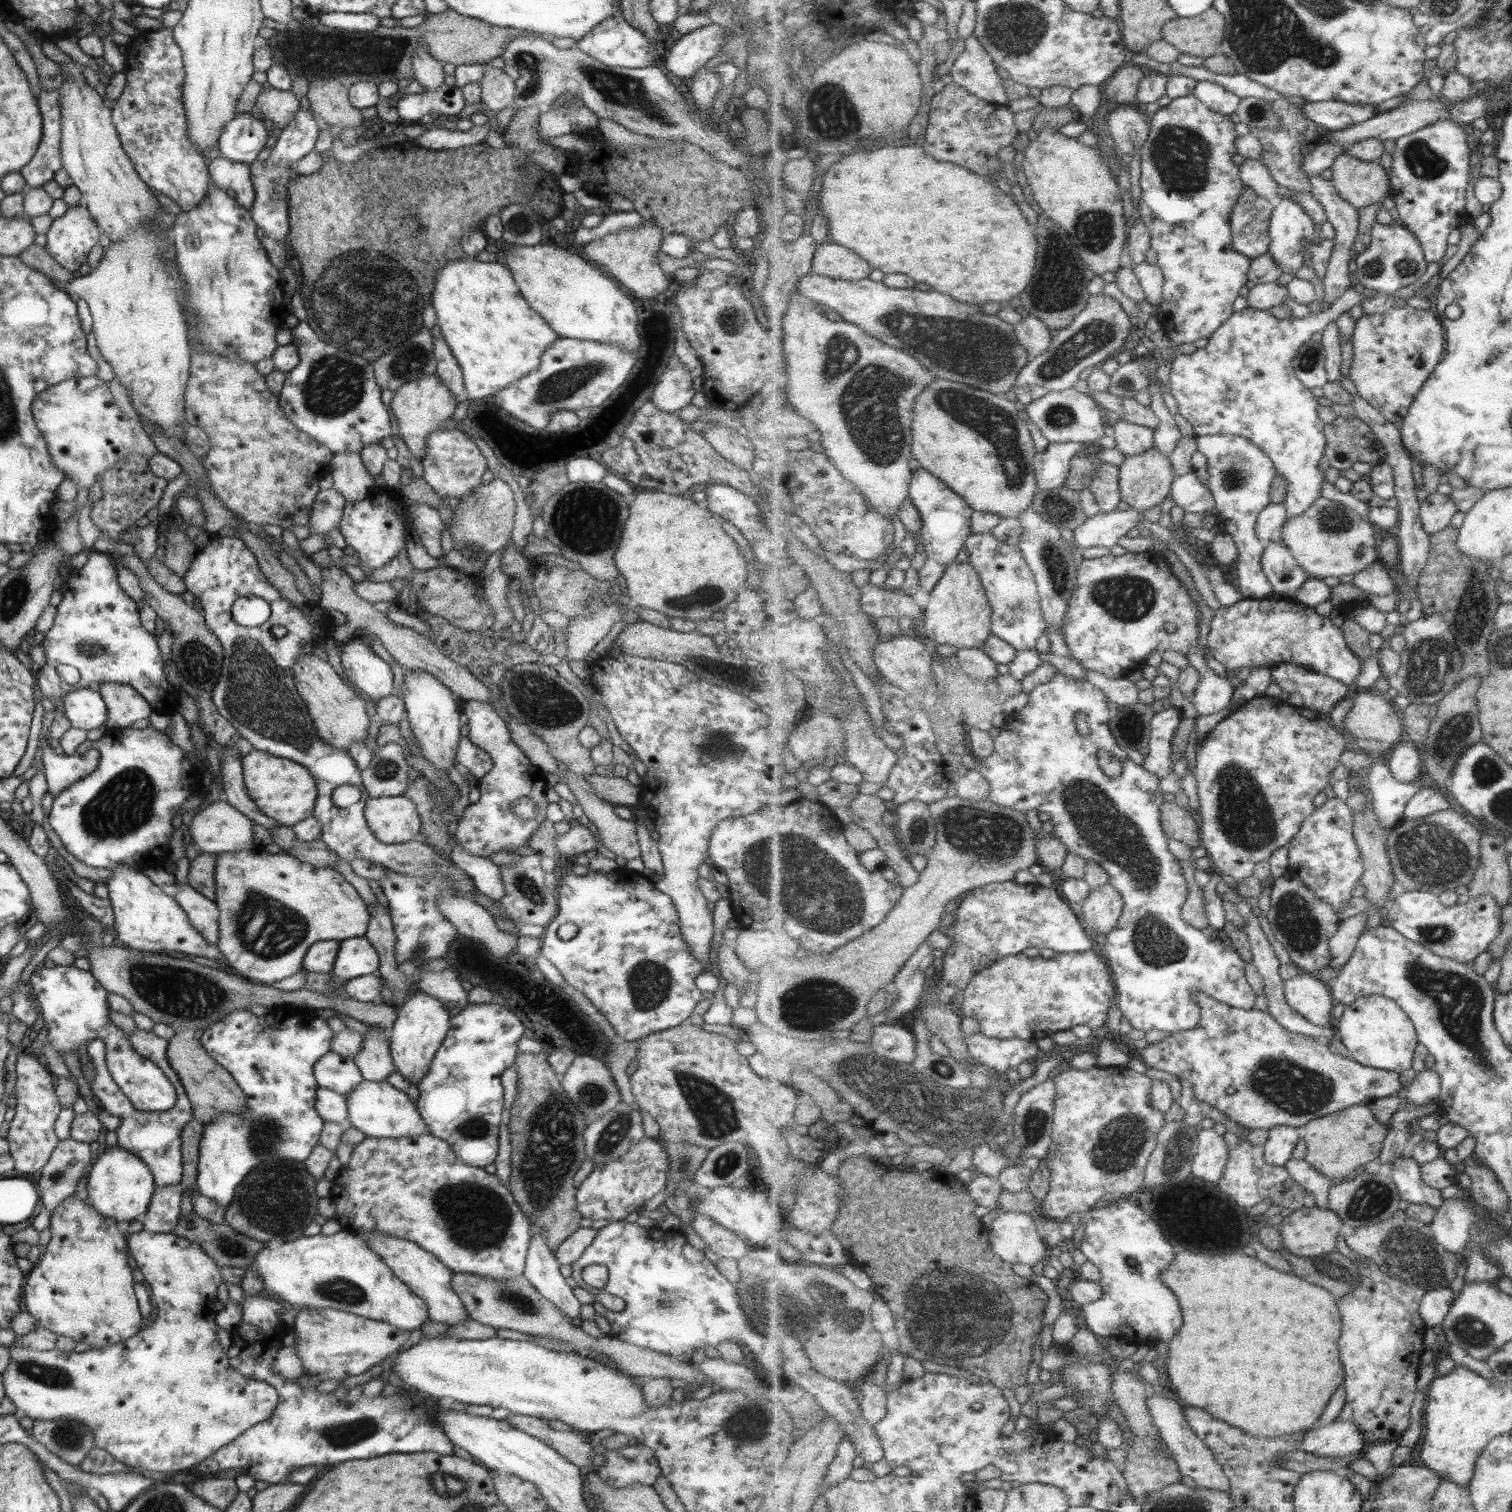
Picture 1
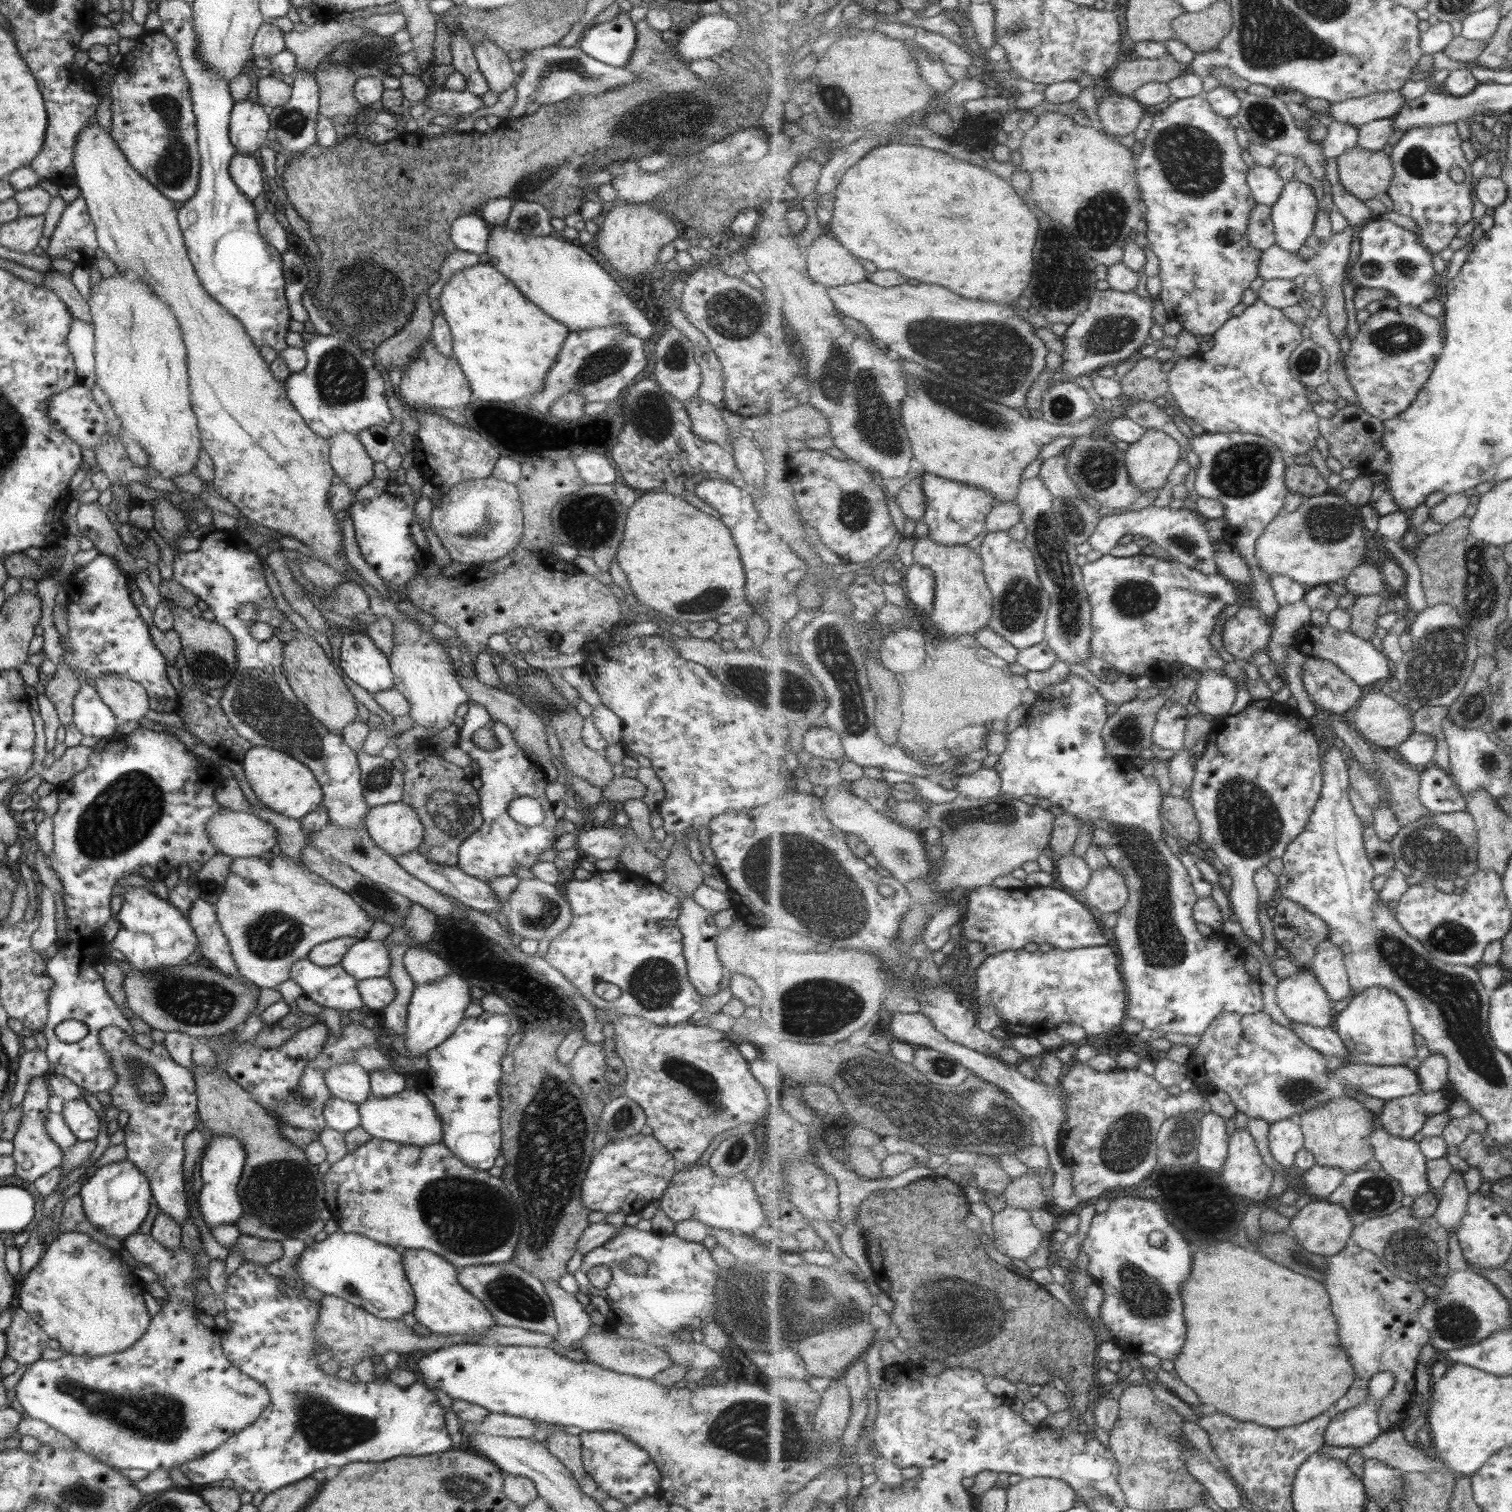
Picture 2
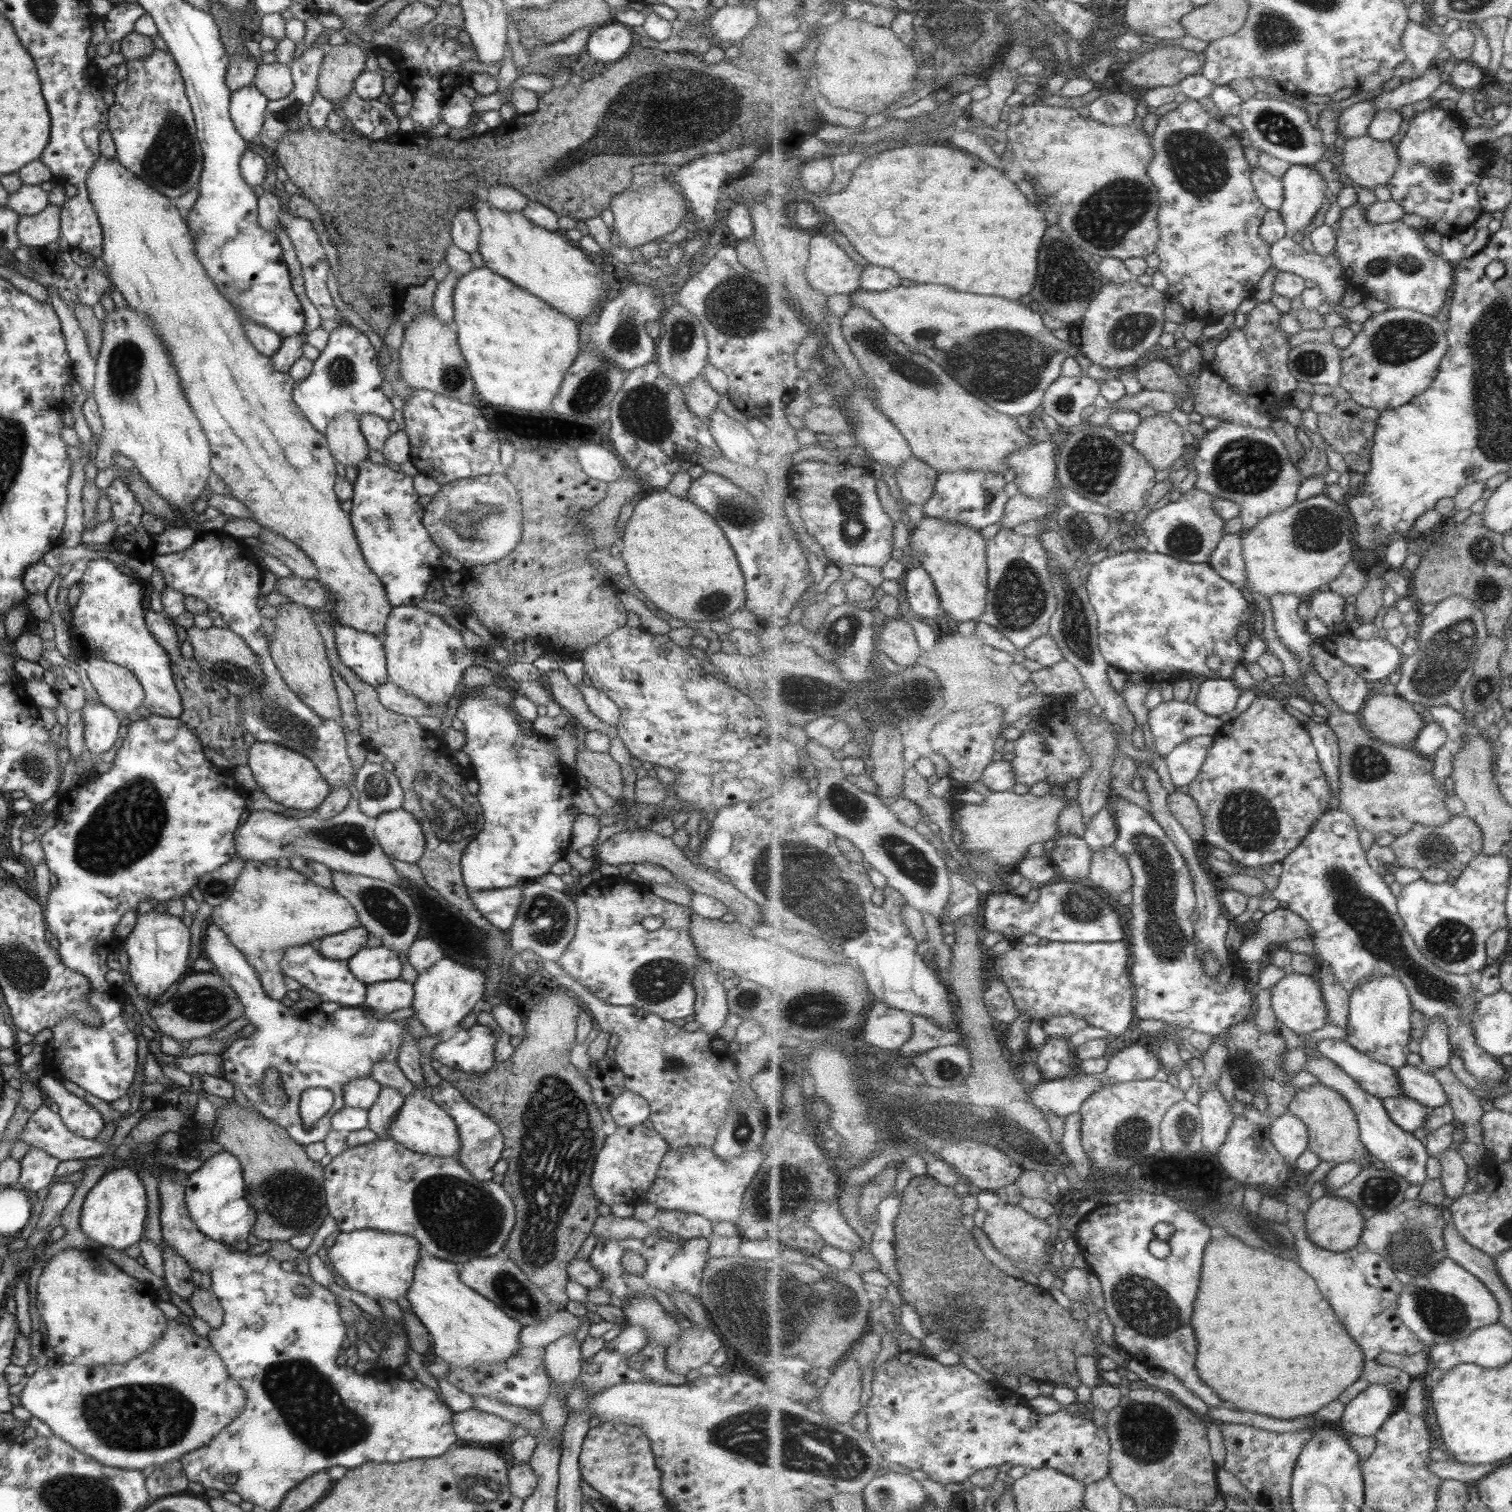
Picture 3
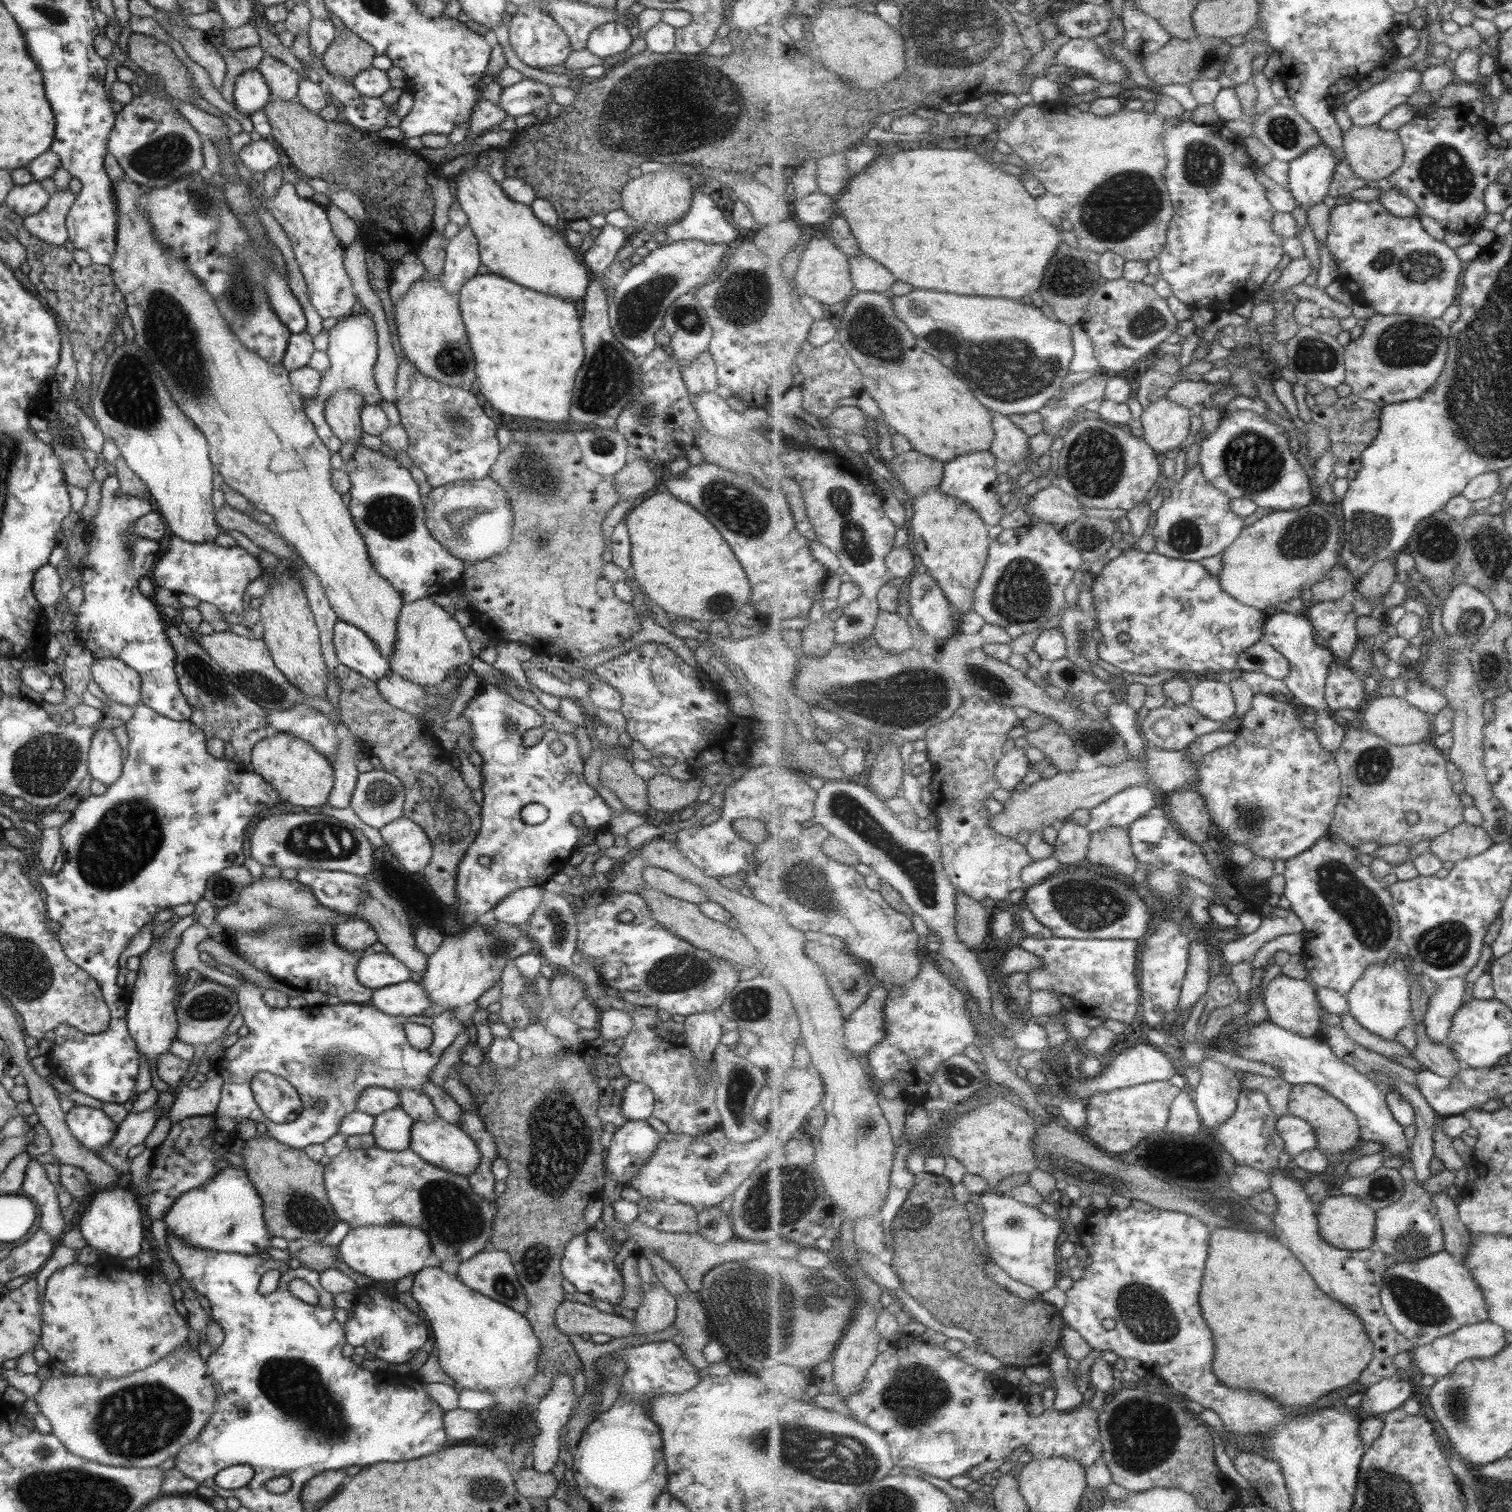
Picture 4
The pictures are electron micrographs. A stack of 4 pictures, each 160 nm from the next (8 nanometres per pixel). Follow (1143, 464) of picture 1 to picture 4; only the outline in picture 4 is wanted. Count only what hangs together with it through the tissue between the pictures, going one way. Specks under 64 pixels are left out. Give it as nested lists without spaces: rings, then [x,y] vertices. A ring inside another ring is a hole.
[[[1162,396],[1157,402],[1143,408],[1140,417],[1143,438],[1155,452],[1164,456],[1187,440],[1192,416],[1190,408]]]

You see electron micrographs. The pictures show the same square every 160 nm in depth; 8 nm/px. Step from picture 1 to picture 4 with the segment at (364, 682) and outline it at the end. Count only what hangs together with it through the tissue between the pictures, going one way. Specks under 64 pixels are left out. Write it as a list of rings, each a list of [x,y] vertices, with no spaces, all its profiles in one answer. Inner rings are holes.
[[[337,620],[332,635],[333,650],[339,664],[372,681],[388,673],[388,660],[377,652],[377,648],[361,629]]]

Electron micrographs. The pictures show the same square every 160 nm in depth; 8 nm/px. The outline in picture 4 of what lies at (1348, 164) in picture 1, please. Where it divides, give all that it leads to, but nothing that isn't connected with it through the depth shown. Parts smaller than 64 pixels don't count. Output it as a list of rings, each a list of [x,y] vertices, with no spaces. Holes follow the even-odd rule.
[[[1378,124],[1371,126],[1352,125],[1344,133],[1344,149],[1346,150],[1345,160],[1353,166],[1357,177],[1369,182],[1389,180],[1399,168],[1403,167],[1405,162],[1405,147],[1398,131],[1385,130]]]

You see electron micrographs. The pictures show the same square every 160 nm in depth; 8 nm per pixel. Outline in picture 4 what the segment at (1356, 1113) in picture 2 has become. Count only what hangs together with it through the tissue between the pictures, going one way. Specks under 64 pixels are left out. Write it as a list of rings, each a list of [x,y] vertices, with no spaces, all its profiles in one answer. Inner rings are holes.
[[[1316,1084],[1294,1085],[1290,1094],[1289,1112],[1291,1115],[1307,1120],[1313,1126],[1319,1140],[1318,1149],[1326,1155],[1345,1152],[1345,1150],[1354,1149],[1362,1143],[1361,1128],[1355,1113],[1339,1098]]]

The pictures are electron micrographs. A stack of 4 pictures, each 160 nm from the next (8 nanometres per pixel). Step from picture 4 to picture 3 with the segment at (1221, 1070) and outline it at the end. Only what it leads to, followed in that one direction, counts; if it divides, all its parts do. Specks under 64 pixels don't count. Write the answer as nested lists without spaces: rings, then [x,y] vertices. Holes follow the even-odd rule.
[[[1217,1082],[1213,1083],[1199,1101],[1202,1114],[1202,1134],[1204,1150],[1209,1154],[1218,1154],[1227,1141],[1229,1130],[1235,1123],[1235,1114],[1231,1104],[1223,1098]]]

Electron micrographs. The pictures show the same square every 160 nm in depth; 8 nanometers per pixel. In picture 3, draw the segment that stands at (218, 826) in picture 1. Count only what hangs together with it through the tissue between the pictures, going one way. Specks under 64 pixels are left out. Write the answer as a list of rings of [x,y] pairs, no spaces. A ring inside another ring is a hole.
[[[352,790],[345,810],[327,820],[315,816],[294,818],[271,811],[251,811],[233,833],[236,858],[264,863],[269,858],[288,859],[291,855],[301,855],[307,860],[324,864],[330,870],[363,875],[398,886],[399,873],[378,843],[371,840],[374,837],[374,818],[365,816],[359,810],[356,794]]]

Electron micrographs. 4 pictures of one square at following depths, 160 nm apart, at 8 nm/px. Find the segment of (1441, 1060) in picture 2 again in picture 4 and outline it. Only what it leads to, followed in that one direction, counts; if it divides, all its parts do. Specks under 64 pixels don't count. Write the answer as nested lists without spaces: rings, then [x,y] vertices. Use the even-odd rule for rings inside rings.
[[[1464,976],[1441,981],[1437,984],[1437,993],[1430,998],[1426,1017],[1427,1035],[1433,1042],[1447,1044],[1453,1027],[1453,1017],[1466,1000],[1467,982]]]

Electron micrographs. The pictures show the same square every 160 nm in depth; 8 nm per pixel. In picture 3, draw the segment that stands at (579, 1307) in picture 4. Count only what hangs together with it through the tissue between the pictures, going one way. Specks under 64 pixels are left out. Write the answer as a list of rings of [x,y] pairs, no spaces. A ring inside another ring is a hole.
[[[565,1309],[555,1310],[539,1324],[522,1326],[519,1334],[517,1334],[517,1340],[520,1348],[535,1346],[543,1350],[548,1344],[565,1333],[576,1332],[579,1324],[577,1317]]]

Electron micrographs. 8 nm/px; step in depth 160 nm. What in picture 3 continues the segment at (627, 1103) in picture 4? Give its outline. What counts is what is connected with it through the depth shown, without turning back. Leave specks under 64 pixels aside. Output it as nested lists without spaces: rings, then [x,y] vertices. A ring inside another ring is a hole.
[[[626,1089],[608,1104],[608,1111],[616,1127],[642,1125],[641,1122],[647,1120],[649,1116],[646,1100]]]

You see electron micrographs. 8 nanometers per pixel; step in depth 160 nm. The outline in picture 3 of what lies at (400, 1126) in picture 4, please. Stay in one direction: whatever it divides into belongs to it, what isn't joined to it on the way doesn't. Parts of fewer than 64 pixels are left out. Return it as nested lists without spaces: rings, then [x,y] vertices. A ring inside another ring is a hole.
[[[380,1085],[377,1096],[373,1099],[371,1106],[368,1106],[368,1130],[371,1130],[378,1140],[387,1140],[387,1126],[391,1122],[394,1112],[401,1106],[404,1096],[394,1088]]]

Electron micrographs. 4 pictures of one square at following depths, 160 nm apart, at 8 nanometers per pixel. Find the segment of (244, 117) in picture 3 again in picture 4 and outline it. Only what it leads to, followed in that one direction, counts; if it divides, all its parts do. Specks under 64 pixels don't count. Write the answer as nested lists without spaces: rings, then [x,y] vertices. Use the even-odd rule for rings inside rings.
[[[257,69],[237,77],[233,88],[233,107],[241,116],[251,116],[272,99],[269,87]]]

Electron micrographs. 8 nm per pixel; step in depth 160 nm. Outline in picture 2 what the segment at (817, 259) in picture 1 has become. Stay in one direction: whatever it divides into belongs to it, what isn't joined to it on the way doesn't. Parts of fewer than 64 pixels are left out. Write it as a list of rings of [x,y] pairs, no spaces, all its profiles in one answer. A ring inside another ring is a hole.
[[[830,233],[817,237],[808,250],[809,274],[827,288],[855,284],[868,278],[868,272],[840,240]]]

